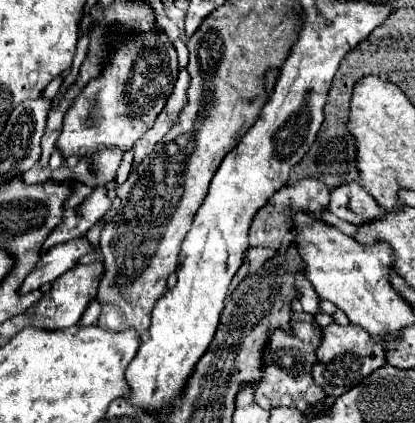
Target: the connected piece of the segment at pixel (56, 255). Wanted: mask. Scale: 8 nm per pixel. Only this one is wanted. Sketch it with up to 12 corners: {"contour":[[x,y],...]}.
{"contour":[[85,237],[51,247],[25,277],[19,295],[55,281],[91,251]]}

